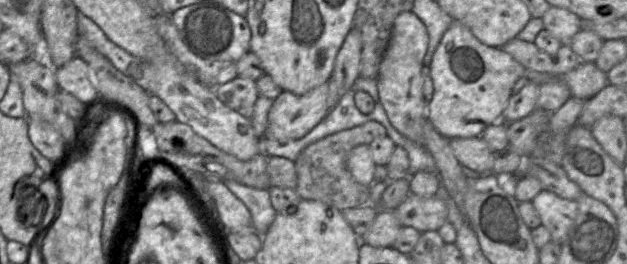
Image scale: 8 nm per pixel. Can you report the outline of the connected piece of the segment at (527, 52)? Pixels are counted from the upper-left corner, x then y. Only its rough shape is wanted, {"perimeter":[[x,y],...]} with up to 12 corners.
{"perimeter":[[516,37],[501,49],[525,68],[564,75],[583,62],[569,45],[555,54]]}

